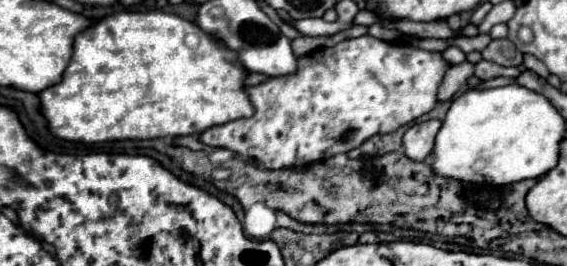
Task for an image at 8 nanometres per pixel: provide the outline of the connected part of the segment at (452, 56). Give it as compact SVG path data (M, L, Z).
M448 46L444 52L442 52L442 58L448 62L448 64L460 64L466 60L466 54L458 48L458 46Z

